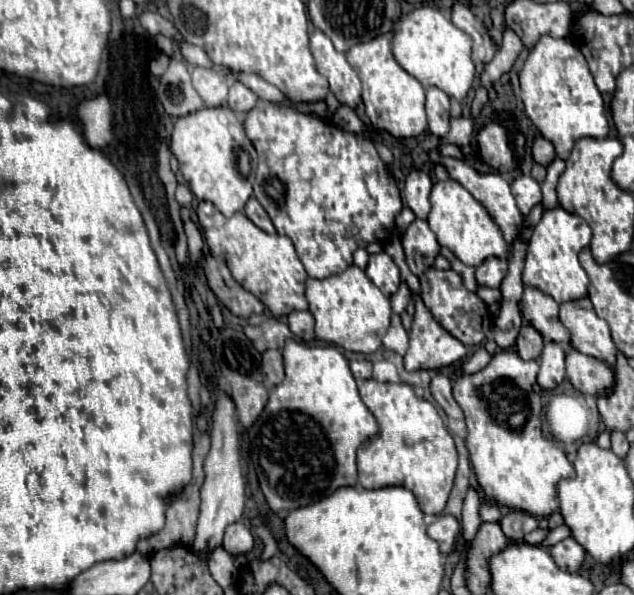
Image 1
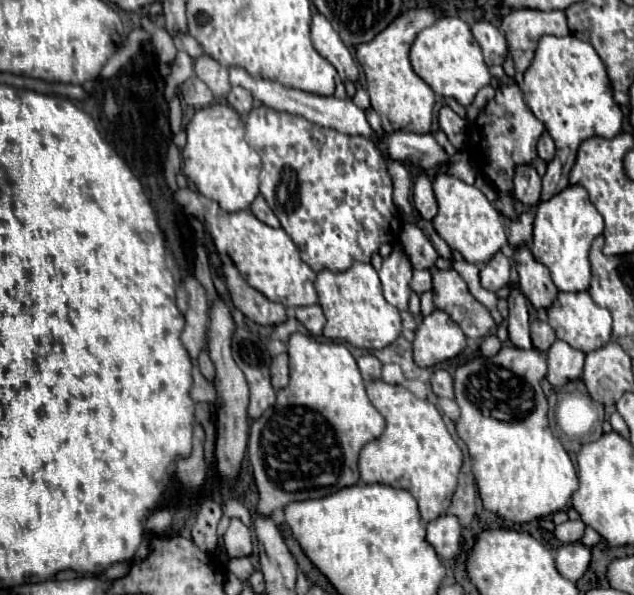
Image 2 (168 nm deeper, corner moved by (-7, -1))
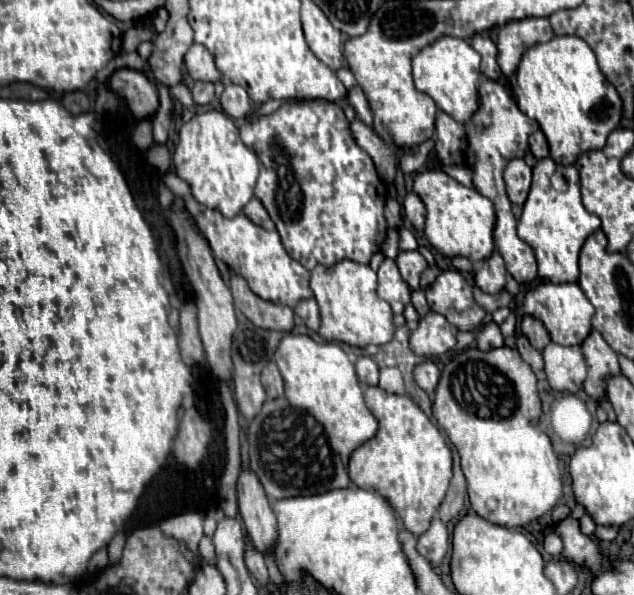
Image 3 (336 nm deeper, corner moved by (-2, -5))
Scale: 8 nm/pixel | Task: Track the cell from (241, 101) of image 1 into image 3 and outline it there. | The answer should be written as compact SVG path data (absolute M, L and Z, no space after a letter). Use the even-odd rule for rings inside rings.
M226 83L220 103L222 103L224 113L230 115L232 119L244 119L252 111L252 103L250 103L246 89L242 89L240 85L234 85L234 83Z

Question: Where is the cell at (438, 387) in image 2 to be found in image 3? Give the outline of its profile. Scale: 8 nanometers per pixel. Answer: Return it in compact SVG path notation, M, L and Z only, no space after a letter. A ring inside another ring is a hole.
M422 361L422 363L418 363L418 365L414 367L412 377L414 377L414 381L416 381L428 395L432 395L434 389L436 389L436 383L438 383L438 379L440 379L440 369L438 369L436 363L432 363L432 361Z

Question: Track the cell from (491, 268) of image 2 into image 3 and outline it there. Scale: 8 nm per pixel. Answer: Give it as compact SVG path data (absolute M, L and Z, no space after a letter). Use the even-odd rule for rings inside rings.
M496 251L484 261L484 265L476 273L474 281L484 293L498 293L498 291L504 289L504 285L506 285L506 267L504 267L502 257Z

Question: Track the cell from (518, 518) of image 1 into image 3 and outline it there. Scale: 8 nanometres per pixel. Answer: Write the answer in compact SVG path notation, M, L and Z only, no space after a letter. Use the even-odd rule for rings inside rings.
M550 532L543 538L543 546L548 554L552 555L552 557L556 557L556 555L560 555L562 552L562 539L560 539L557 533Z

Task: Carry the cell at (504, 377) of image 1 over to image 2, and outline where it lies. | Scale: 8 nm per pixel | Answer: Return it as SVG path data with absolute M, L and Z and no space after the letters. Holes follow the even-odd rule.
M503 347L493 359L475 359L475 361L469 361L465 365L461 365L455 373L455 401L461 409L461 417L457 421L457 433L459 437L465 441L467 449L471 447L471 467L473 467L473 475L475 475L475 481L477 481L477 487L479 487L479 495L481 495L481 501L483 501L483 507L487 511L493 511L497 513L499 517L503 519L509 519L509 521L515 521L515 523L527 523L527 521L533 521L533 519L541 519L541 517L547 517L551 513L557 513L557 511L563 511L567 509L567 503L571 499L571 495L577 491L579 487L579 479L577 479L577 471L567 455L567 451L563 449L561 441L553 435L553 431L549 429L549 419L547 419L547 399L545 399L545 393L541 389L541 379L545 377L547 373L547 361L545 357L537 351L537 349L519 349L519 347Z

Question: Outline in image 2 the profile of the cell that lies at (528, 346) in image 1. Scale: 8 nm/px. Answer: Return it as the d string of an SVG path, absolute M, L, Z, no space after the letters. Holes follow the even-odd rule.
M533 321L531 323L531 341L533 341L533 347L541 353L547 353L549 347L553 345L555 341L555 331L551 329L549 323L545 321Z

